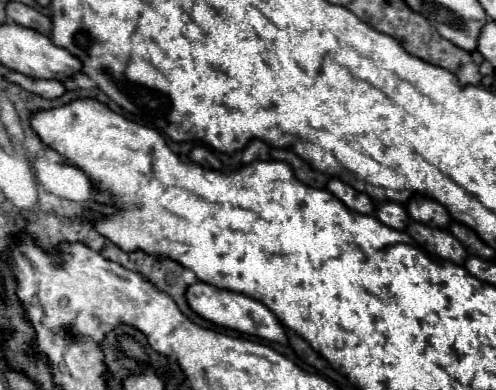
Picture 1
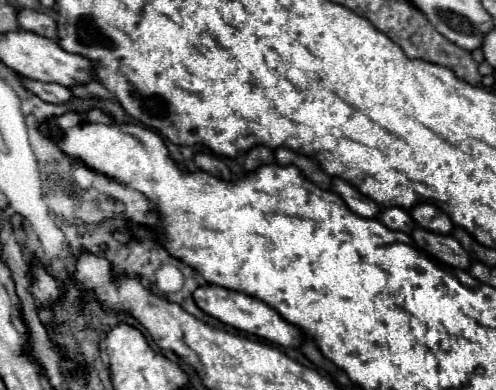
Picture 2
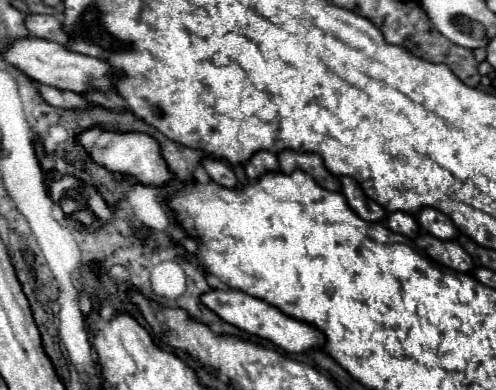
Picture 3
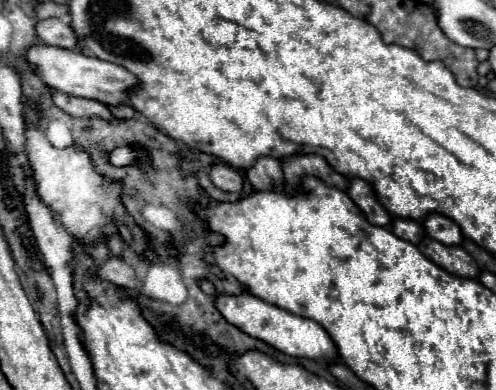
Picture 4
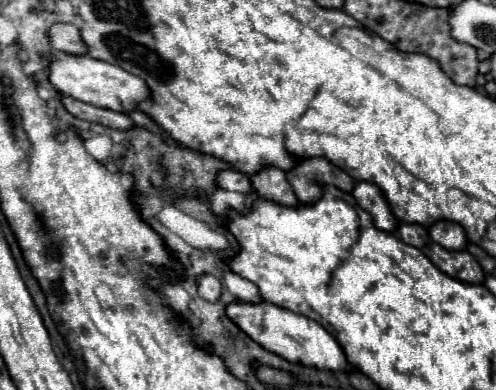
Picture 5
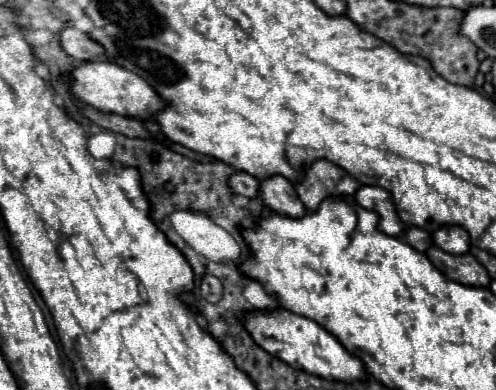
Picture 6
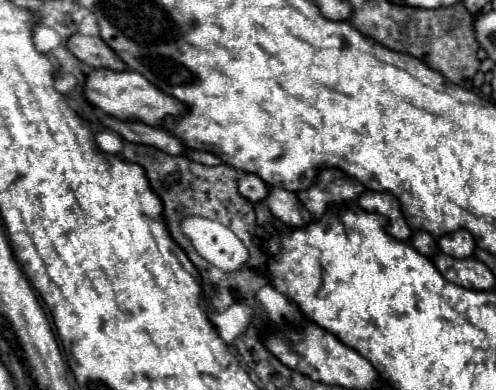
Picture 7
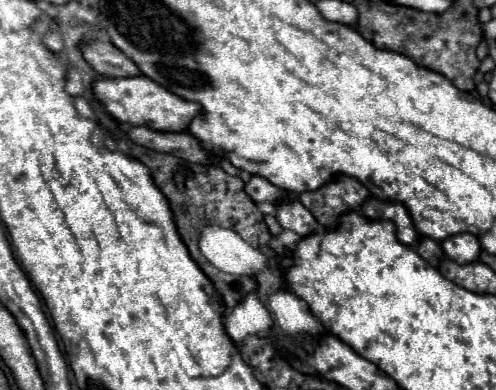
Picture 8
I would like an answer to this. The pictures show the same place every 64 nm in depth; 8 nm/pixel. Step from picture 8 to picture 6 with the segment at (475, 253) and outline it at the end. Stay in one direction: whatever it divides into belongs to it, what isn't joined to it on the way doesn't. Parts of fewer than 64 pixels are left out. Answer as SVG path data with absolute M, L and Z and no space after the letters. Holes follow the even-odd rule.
M448 226L434 232L434 242L448 254L466 254L470 250L470 236L464 228Z

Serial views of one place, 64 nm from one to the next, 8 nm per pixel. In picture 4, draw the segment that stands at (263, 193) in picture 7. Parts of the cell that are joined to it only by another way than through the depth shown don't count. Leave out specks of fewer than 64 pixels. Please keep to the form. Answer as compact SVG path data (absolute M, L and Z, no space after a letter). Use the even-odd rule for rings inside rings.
M226 164L212 166L210 178L212 178L214 186L224 192L242 192L242 188L244 188L244 178L234 168L230 168Z

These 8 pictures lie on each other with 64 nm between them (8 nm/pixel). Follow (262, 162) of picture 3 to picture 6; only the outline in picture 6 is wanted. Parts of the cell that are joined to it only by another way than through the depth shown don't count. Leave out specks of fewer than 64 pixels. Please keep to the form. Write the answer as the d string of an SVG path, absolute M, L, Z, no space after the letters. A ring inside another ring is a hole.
M272 176L260 182L260 196L266 206L276 214L290 218L302 218L306 214L306 208L296 196L294 186L284 176Z

